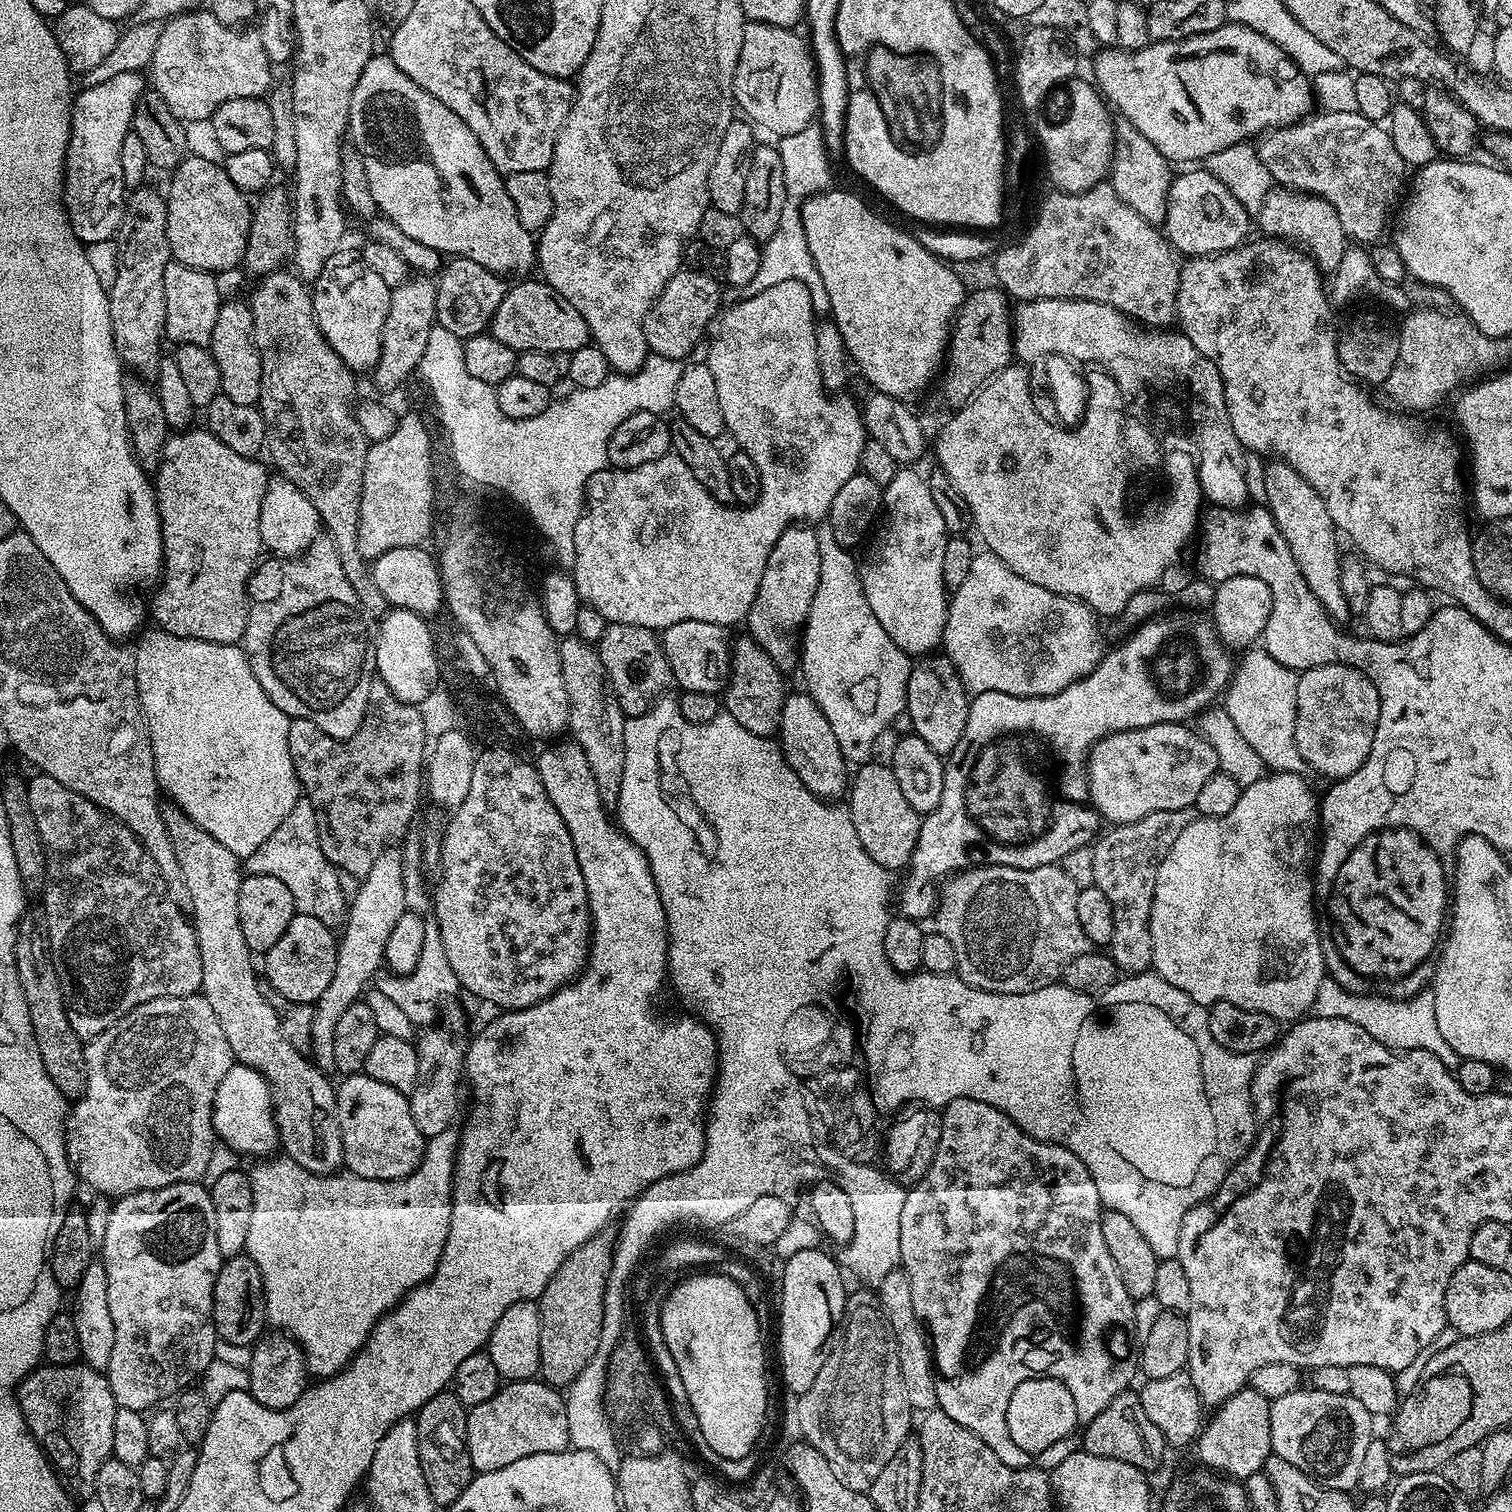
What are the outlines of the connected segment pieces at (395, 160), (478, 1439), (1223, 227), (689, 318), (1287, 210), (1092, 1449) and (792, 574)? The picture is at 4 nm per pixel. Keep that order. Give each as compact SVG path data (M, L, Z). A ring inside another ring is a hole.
M374 54L366 62L362 74L358 77L358 84L354 86L354 98L350 98L348 131L350 143L356 148L365 164L370 194L374 196L374 202L379 208L379 215L385 220L394 222L408 238L414 238L416 242L422 242L422 246L430 246L435 252L448 258L465 256L467 260L478 262L478 266L486 266L486 270L496 273L501 278L509 278L508 276L524 278L531 273L528 272L531 268L533 271L537 267L537 241L534 239L533 233L528 232L526 226L522 226L522 222L518 222L518 210L514 210L514 202L510 202L510 194L504 185L505 177L496 169L494 162L490 162L486 150L482 150L482 142L478 142L478 138L474 138L474 130L470 130L470 126L466 126L466 122L462 122L462 118L458 118L458 114L454 114L454 110L450 110L450 106L442 106L442 102L438 102L438 98L434 98L434 94L426 94L426 90L422 90L422 86L418 86L418 82L406 78L406 74L402 74L402 70L398 70L398 66L394 66L391 56Z
M539 1378L505 1383L494 1394L494 1398L474 1406L468 1413L468 1453L477 1473L502 1470L502 1466L510 1466L510 1462L518 1462L518 1458L530 1458L530 1454L562 1452L568 1447L564 1396Z
M1196 166L1175 177L1168 191L1166 218L1162 225L1163 235L1181 257L1216 256L1239 248L1249 239L1250 214L1230 194L1230 190L1214 178L1214 174Z
M681 270L666 282L662 294L644 319L644 333L649 353L662 358L687 361L696 343L705 339L710 325L721 311L721 281L708 276L707 271Z
M1273 187L1266 194L1260 211L1255 213L1254 220L1255 223L1256 220L1260 223L1260 228L1264 231L1261 233L1265 237L1287 238L1289 241L1298 242L1299 247L1316 261L1316 267L1324 274L1336 271L1338 262L1342 262L1344 249L1350 244L1342 230L1342 222L1338 222L1338 210L1334 210L1330 202L1320 196L1293 192L1290 188Z
M1129 1390L1115 1396L1110 1406L1106 1406L1102 1414L1098 1414L1098 1418L1083 1425L1082 1431L1084 1431L1083 1451L1090 1454L1118 1458L1122 1462L1130 1462L1136 1468L1145 1470L1158 1467L1164 1460L1164 1451L1166 1451L1164 1435L1146 1415L1139 1391Z
M812 526L787 528L778 542L774 542L774 550L770 550L756 601L750 606L746 617L747 631L752 639L758 642L762 650L766 650L766 654L770 654L770 658L785 674L791 673L795 664L797 667L798 633L808 622L814 590L818 590L821 574L822 558L817 529Z

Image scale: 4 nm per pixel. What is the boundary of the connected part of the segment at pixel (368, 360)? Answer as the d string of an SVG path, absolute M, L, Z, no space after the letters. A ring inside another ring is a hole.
M335 259L326 262L322 274L318 274L311 285L314 318L326 342L330 342L334 354L342 358L344 365L352 369L353 373L367 373L376 367L380 357L382 326L390 310L392 289L370 270L370 266L362 262L338 264Z

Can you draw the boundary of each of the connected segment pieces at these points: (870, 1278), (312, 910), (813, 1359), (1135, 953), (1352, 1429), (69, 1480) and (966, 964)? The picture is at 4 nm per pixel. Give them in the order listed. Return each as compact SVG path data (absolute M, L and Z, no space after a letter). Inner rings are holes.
M829 1151L821 1153L821 1163L834 1172L839 1183L850 1196L854 1206L854 1236L849 1244L843 1245L842 1264L861 1280L864 1286L879 1286L886 1274L897 1271L900 1263L900 1241L902 1227L902 1206L906 1206L908 1193L905 1185L892 1179L887 1171L854 1164L851 1159L838 1158Z
M302 798L282 818L282 826L254 850L246 858L246 868L251 875L270 874L278 878L290 890L294 898L294 906L301 916L318 918L326 927L333 930L339 929L346 919L346 913L350 907L349 901L344 900L344 888L340 885L341 873L322 854L320 835L318 834L318 818L316 811L307 798Z
M819 1247L802 1250L787 1257L784 1264L784 1285L780 1288L780 1376L793 1394L810 1390L818 1370L826 1366L832 1346L844 1323L846 1287L840 1277L842 1268L820 1252Z
M1195 807L1158 810L1154 814L1146 814L1146 818L1138 818L1138 822L1109 827L1109 832L1105 831L1095 841L1094 887L1106 894L1110 907L1114 909L1114 938L1110 938L1106 948L1121 973L1135 974L1152 968L1154 946L1148 923L1158 866L1162 866L1162 858L1170 854L1170 846L1174 846L1178 834L1197 819Z
M1311 1386L1295 1388L1290 1394L1272 1401L1270 1442L1272 1455L1286 1458L1313 1480L1339 1492L1351 1493L1360 1483L1362 1457L1374 1438L1374 1418L1366 1406L1347 1394L1326 1394Z
M44 1362L25 1376L16 1389L16 1398L30 1434L55 1468L69 1496L95 1497L98 1470L102 1470L102 1462L113 1459L114 1414L118 1405L107 1375L83 1362Z
M982 864L965 868L945 884L938 892L934 928L954 946L956 972L970 986L998 994L1030 994L1057 983L1067 964L1093 951L1078 922L1081 888L1060 864L1034 870Z

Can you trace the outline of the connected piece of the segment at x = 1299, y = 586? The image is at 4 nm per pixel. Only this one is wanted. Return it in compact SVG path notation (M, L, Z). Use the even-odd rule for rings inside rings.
M1194 560L1195 569L1203 579L1212 583L1220 583L1226 578L1246 576L1256 577L1265 582L1266 586L1270 586L1270 594L1272 595L1272 613L1264 627L1262 637L1262 647L1264 651L1270 654L1270 658L1274 658L1274 662L1280 662L1282 666L1286 666L1290 671L1297 674L1306 672L1311 668L1318 666L1330 666L1331 664L1341 664L1342 666L1350 666L1359 672L1366 668L1366 664L1372 660L1372 648L1380 648L1385 641L1373 640L1371 638L1363 638L1358 636L1350 636L1343 632L1343 627L1338 626L1337 621L1328 615L1327 610L1322 606L1322 602L1318 602L1318 598L1314 598L1314 594L1306 585L1305 578L1302 577L1302 570L1298 567L1298 562L1293 560Z

